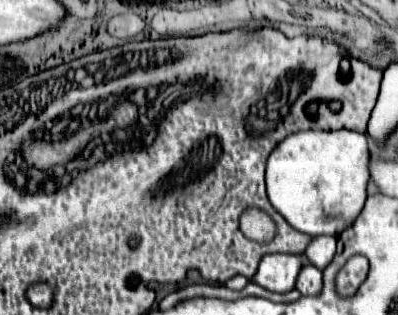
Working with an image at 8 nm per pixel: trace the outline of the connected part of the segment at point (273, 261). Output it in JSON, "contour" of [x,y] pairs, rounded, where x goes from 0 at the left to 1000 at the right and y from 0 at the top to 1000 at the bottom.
{"contour":[[[716,803],[666,810],[631,892],[686,930],[721,930],[741,917],[751,860],[776,835],[781,829],[766,810],[716,810]]]}

